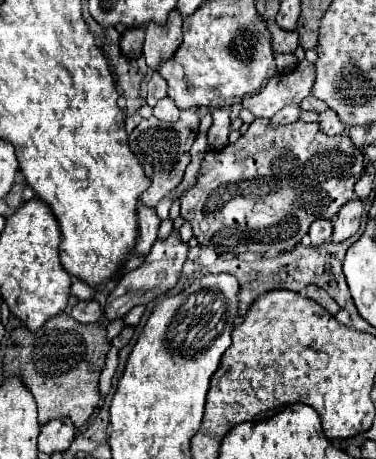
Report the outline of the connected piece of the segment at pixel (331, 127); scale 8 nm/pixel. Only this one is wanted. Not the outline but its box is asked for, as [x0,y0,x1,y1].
[318,110,344,136]

